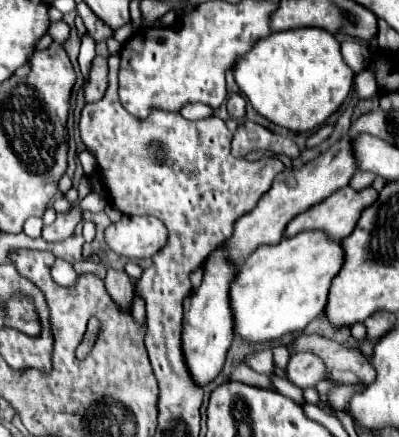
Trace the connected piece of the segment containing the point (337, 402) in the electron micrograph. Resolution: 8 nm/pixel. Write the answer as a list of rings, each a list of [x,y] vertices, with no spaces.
[[[362,384],[358,386],[336,386],[328,392],[328,402],[334,410],[340,410],[340,412],[346,412],[348,414],[348,404],[350,404],[350,398],[362,388]]]

